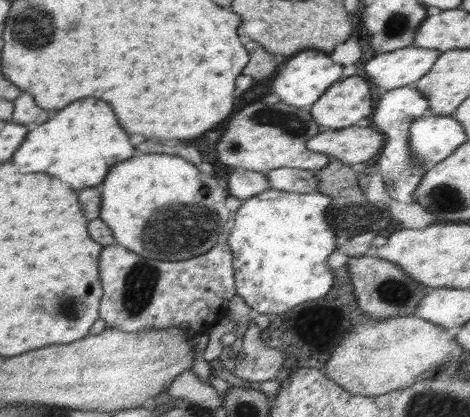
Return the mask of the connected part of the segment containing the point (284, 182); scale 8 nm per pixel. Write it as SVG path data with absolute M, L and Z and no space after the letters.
M282 167L266 174L270 189L309 194L319 184L314 171Z

